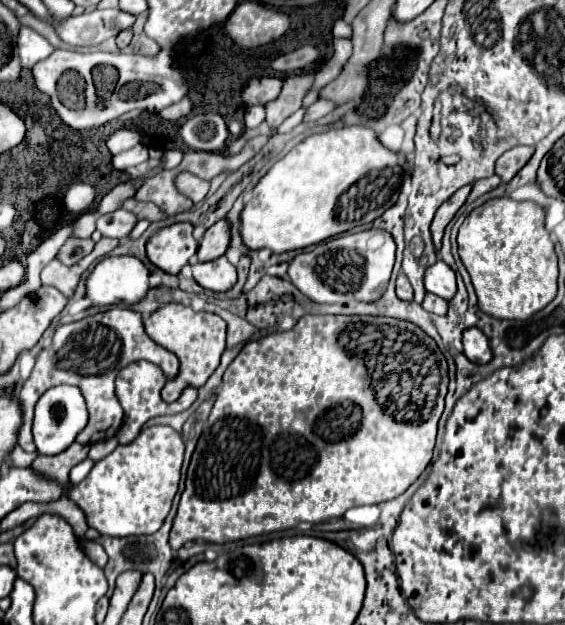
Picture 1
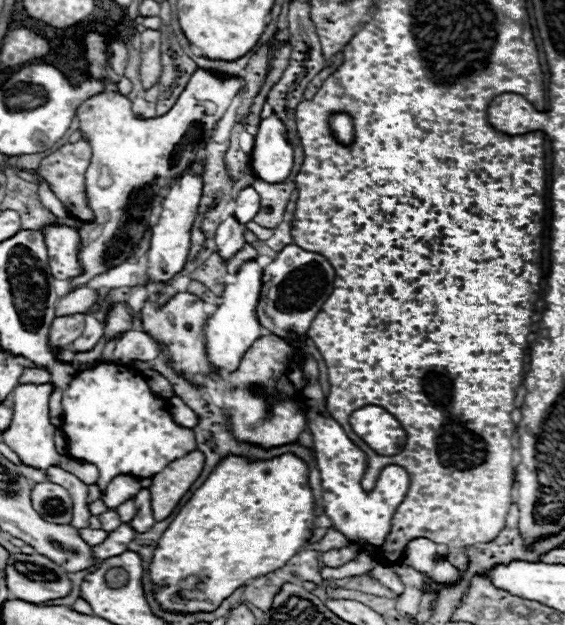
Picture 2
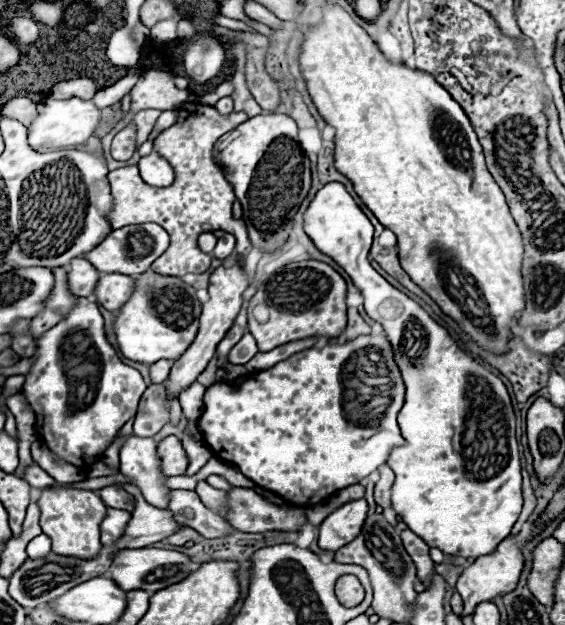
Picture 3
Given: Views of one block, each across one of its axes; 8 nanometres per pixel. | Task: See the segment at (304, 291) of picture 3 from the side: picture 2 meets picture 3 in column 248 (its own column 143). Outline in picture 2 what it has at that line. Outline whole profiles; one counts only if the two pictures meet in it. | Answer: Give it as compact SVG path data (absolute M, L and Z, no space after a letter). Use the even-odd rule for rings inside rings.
M178 292L174 294L162 308L154 308L150 300L146 300L144 306L144 316L142 316L142 328L146 334L150 334L158 344L164 346L166 354L170 356L170 364L176 372L182 372L188 380L194 382L196 374L204 376L218 376L208 362L206 356L206 340L204 340L204 326L208 320L208 314L204 312L204 302L188 292Z

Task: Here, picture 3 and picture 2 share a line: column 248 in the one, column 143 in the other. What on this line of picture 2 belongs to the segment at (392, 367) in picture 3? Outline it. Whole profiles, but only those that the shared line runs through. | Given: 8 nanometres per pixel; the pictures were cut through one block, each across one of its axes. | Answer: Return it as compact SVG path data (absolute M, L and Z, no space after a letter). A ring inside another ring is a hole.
M98 362L88 370L80 370L62 396L62 410L64 410L62 432L66 434L68 440L68 456L98 466L100 476L96 486L100 488L102 494L106 492L110 480L120 474L128 474L134 478L148 478L154 476L156 472L162 472L162 468L166 468L172 460L182 458L188 452L196 450L196 438L192 428L178 426L166 408L166 400L162 400L150 390L146 378L138 370L132 370L124 364Z

